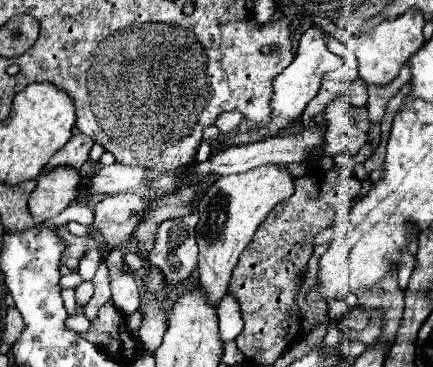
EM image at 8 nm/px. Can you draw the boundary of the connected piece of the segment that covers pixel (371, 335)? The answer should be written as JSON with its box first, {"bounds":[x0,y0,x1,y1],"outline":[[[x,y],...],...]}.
{"bounds":[337,310,382,345],"outline":[[[374,310],[370,314],[370,321],[366,328],[361,332],[349,330],[343,323],[337,324],[339,330],[343,331],[346,338],[351,341],[361,341],[366,345],[373,344],[382,332],[382,313],[379,310]]]}

